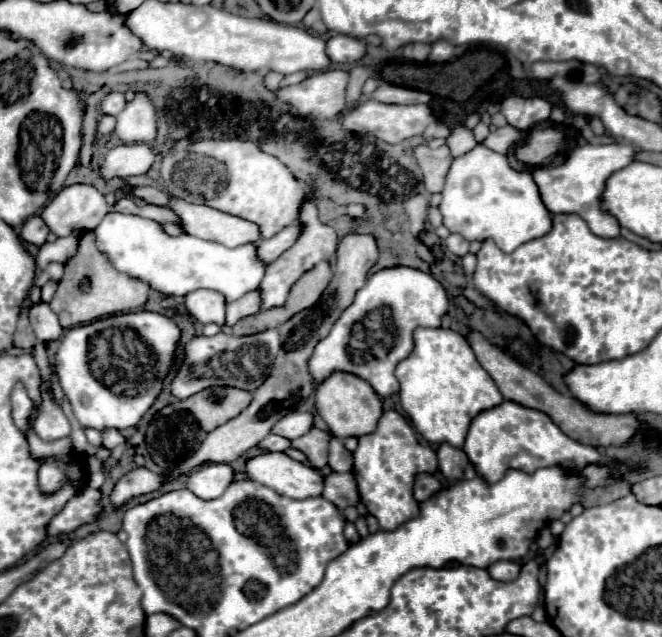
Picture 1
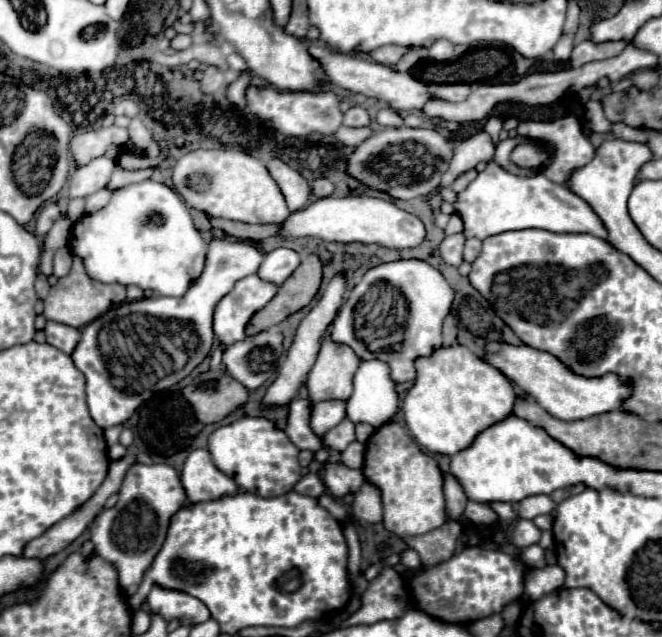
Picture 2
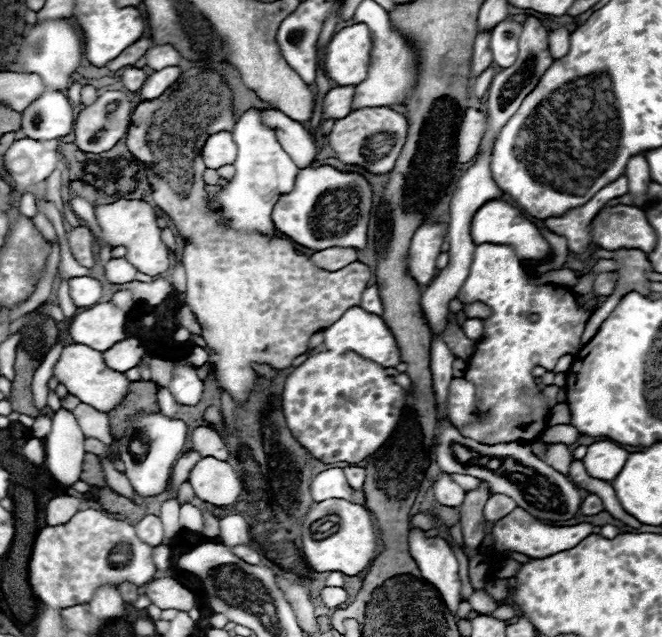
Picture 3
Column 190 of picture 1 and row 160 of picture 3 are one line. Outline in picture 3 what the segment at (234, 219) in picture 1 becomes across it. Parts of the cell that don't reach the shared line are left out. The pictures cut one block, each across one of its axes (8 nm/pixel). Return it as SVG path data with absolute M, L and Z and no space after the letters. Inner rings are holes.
M220 132L210 136L202 148L202 158L206 168L212 168L212 170L232 164L236 160L236 144L232 140L232 134Z

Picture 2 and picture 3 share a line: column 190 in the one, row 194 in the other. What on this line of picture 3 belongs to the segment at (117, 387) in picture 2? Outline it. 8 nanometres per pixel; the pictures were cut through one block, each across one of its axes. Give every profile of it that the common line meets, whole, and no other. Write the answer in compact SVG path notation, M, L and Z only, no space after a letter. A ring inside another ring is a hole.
M332 166L304 168L296 176L294 190L280 196L278 204L274 206L272 222L282 234L312 250L332 246L364 248L370 208L372 188L358 172L340 172Z

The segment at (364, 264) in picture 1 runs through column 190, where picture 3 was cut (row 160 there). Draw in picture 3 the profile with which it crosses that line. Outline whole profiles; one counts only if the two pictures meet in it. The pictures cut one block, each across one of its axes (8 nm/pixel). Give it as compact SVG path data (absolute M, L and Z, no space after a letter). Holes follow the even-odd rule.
M468 108L462 116L458 138L456 138L456 160L468 162L478 154L480 140L486 130L486 114L474 108Z

